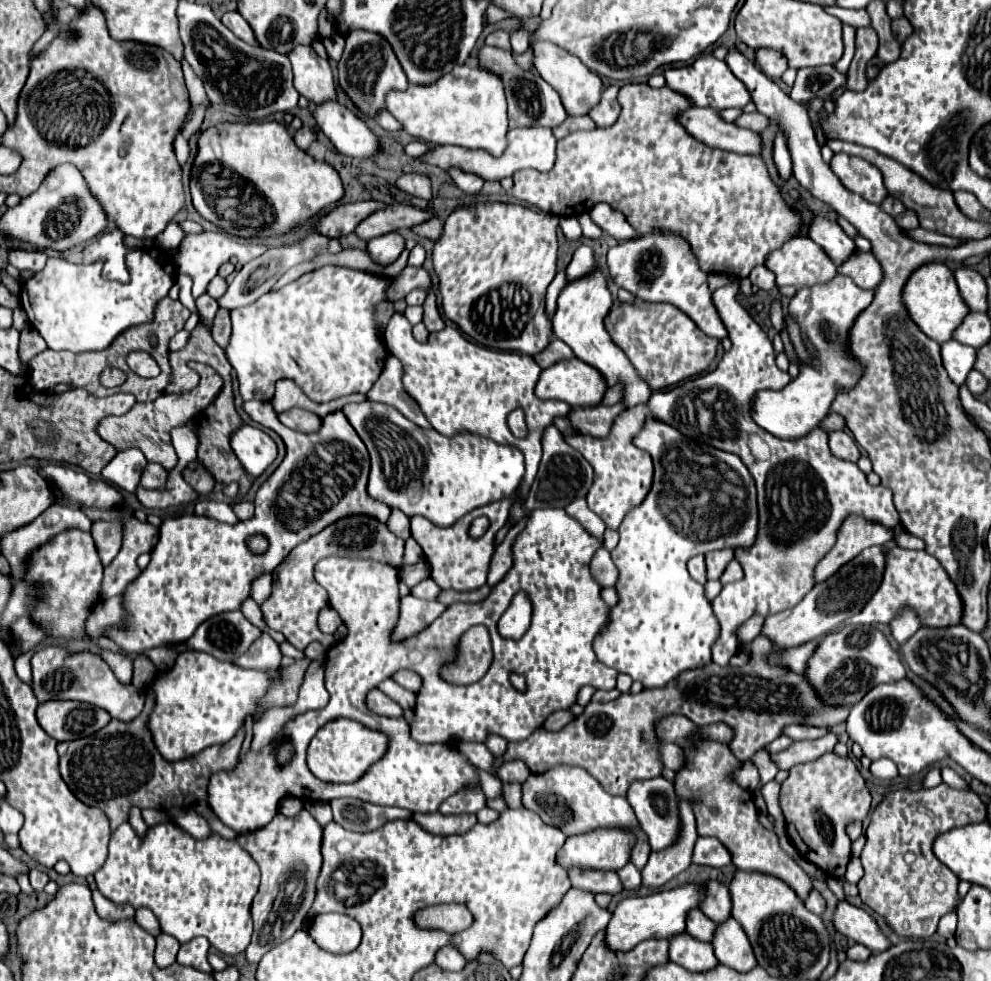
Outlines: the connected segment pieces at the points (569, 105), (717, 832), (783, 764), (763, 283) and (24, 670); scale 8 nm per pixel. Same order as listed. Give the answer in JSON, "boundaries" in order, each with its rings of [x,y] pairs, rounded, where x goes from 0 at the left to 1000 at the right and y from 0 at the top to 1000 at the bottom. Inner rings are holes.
{"boundaries":[[[[538,42],[538,52],[540,52],[540,62],[538,62],[540,70],[554,87],[558,87],[562,91],[562,95],[576,119],[592,117],[594,111],[598,111],[598,107],[602,107],[606,103],[608,83],[602,74],[594,72],[594,68],[590,68],[586,64],[586,60],[582,60],[574,52],[562,48],[558,44],[552,44],[552,42]]],[[[707,755],[699,766],[693,768],[695,782],[683,788],[681,806],[685,814],[699,819],[699,829],[703,835],[703,849],[711,853],[724,853],[740,874],[740,880],[750,888],[776,890],[790,896],[808,918],[820,908],[816,892],[786,863],[786,855],[780,847],[766,839],[766,825],[758,806],[752,806],[742,796],[742,786],[748,784],[748,776],[736,766],[734,759],[721,755]]],[[[835,745],[835,749],[830,749],[828,753],[804,755],[796,764],[792,764],[784,770],[778,770],[778,772],[786,784],[798,784],[800,780],[816,778],[816,776],[820,776],[832,768],[839,768],[843,757],[845,757],[845,749],[841,745]]],[[[764,270],[764,272],[758,276],[756,284],[758,284],[758,288],[760,288],[762,293],[772,295],[772,297],[776,297],[776,295],[782,293],[782,280],[780,280],[780,276],[776,276],[772,270]]],[[[27,664],[27,666],[19,668],[17,674],[15,674],[15,684],[17,684],[19,692],[25,694],[25,696],[33,694],[33,690],[31,690],[31,676],[29,676],[31,670],[33,670],[33,664]]]]}

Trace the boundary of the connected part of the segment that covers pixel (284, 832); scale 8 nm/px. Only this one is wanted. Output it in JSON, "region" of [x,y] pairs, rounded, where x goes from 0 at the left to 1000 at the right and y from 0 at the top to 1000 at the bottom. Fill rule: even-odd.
{"region":[[[304,827],[298,833],[277,831],[265,845],[247,849],[247,853],[243,853],[243,863],[263,886],[263,902],[253,923],[257,949],[247,969],[249,982],[261,982],[269,969],[292,957],[304,945],[306,933],[310,933],[316,923],[318,900],[324,888],[324,843],[312,827]],[[294,896],[302,898],[298,914],[294,914],[296,908],[288,908]]]}

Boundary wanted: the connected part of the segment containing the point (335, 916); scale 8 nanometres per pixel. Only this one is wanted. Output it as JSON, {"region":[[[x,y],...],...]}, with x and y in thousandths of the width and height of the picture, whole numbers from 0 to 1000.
{"region":[[[342,931],[320,933],[312,945],[314,955],[327,968],[337,972],[354,971],[364,961],[364,945],[358,937],[354,937],[352,949],[352,935]]]}

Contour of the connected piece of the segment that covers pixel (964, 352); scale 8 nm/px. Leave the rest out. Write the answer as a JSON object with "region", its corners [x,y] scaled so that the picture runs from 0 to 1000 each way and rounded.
{"region":[[[958,348],[950,352],[950,364],[952,372],[964,392],[974,392],[976,382],[982,378],[982,366],[984,366],[984,356],[970,352],[966,348]]]}

